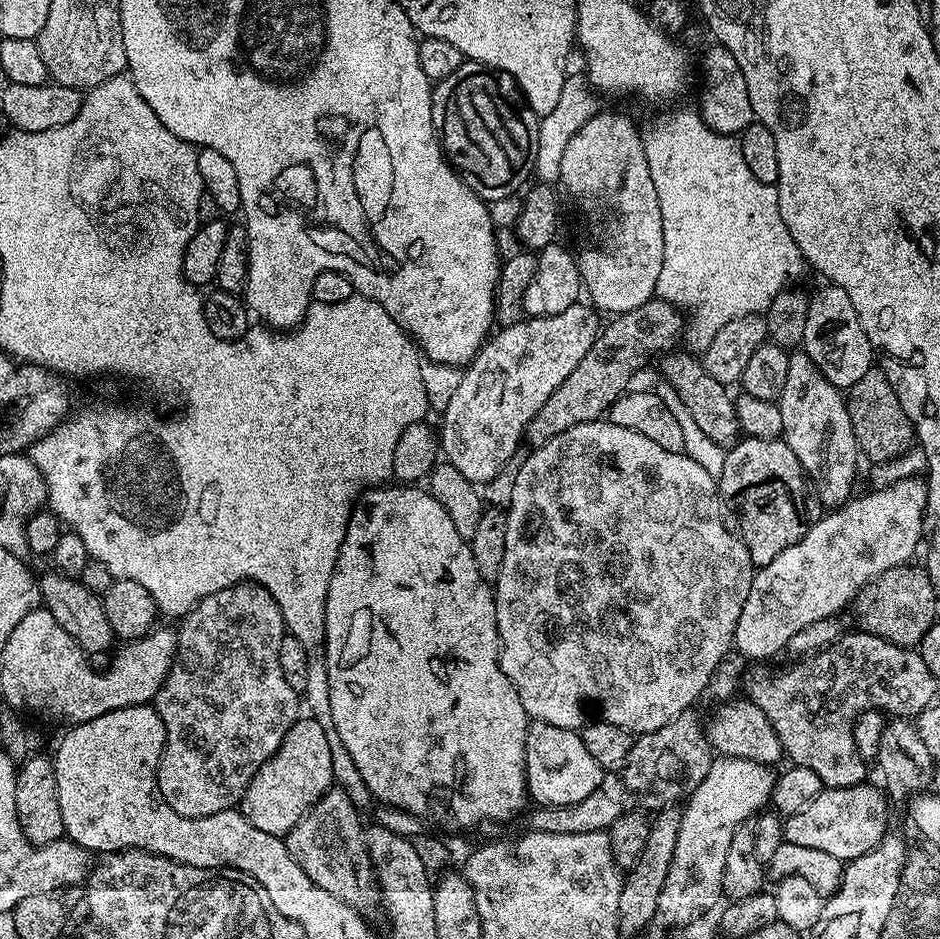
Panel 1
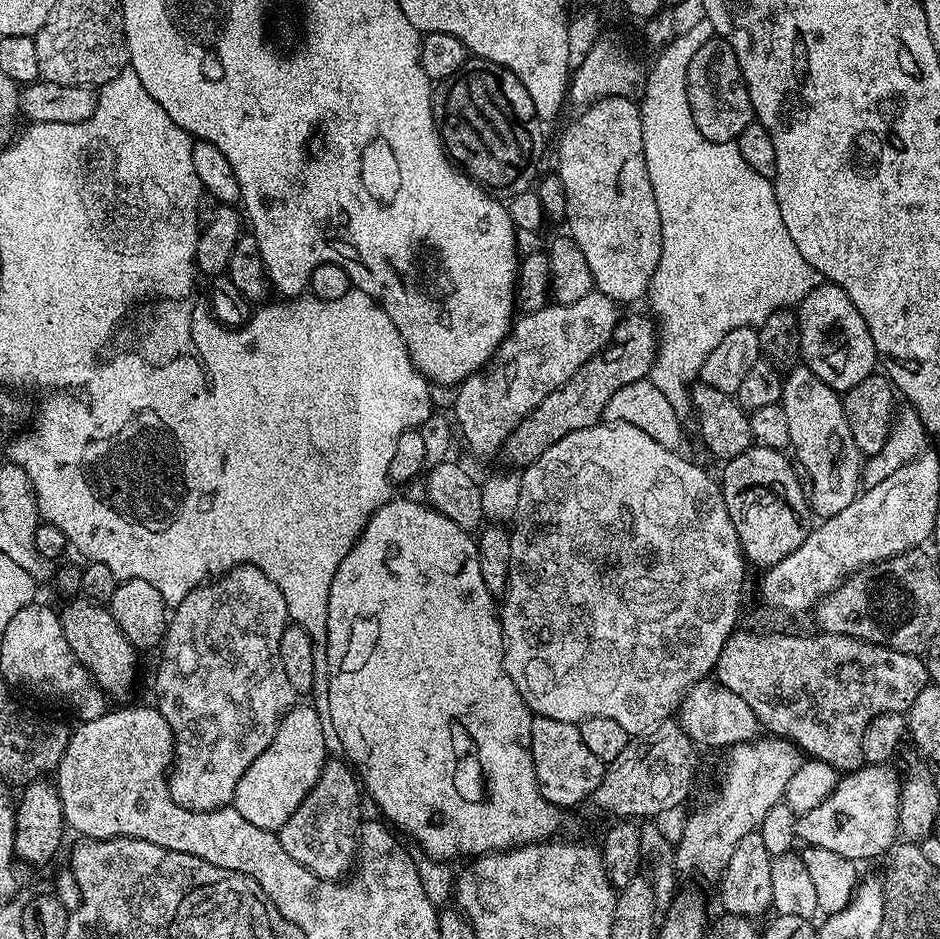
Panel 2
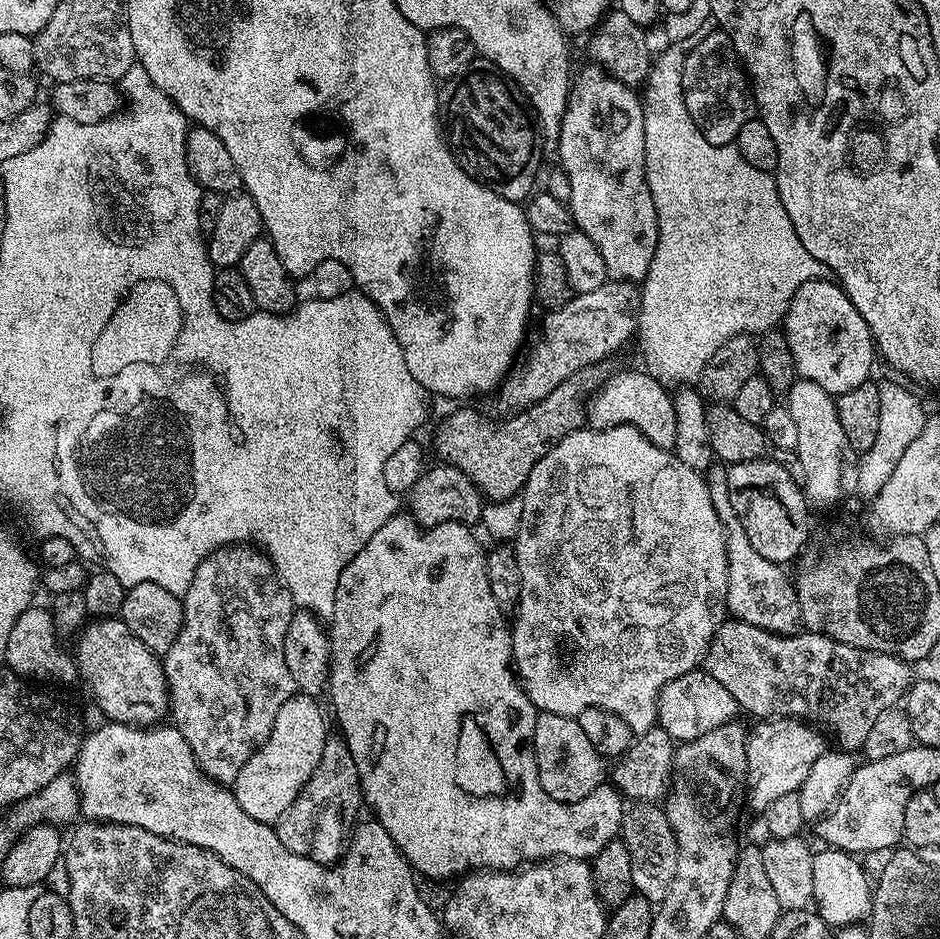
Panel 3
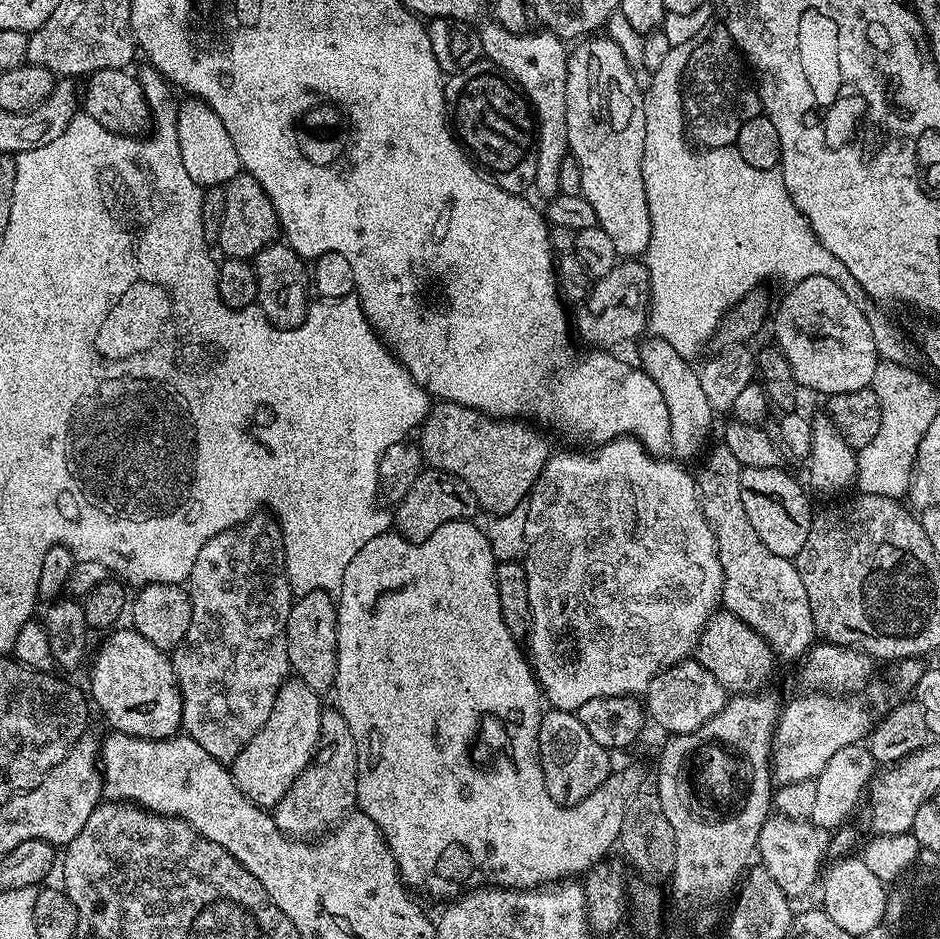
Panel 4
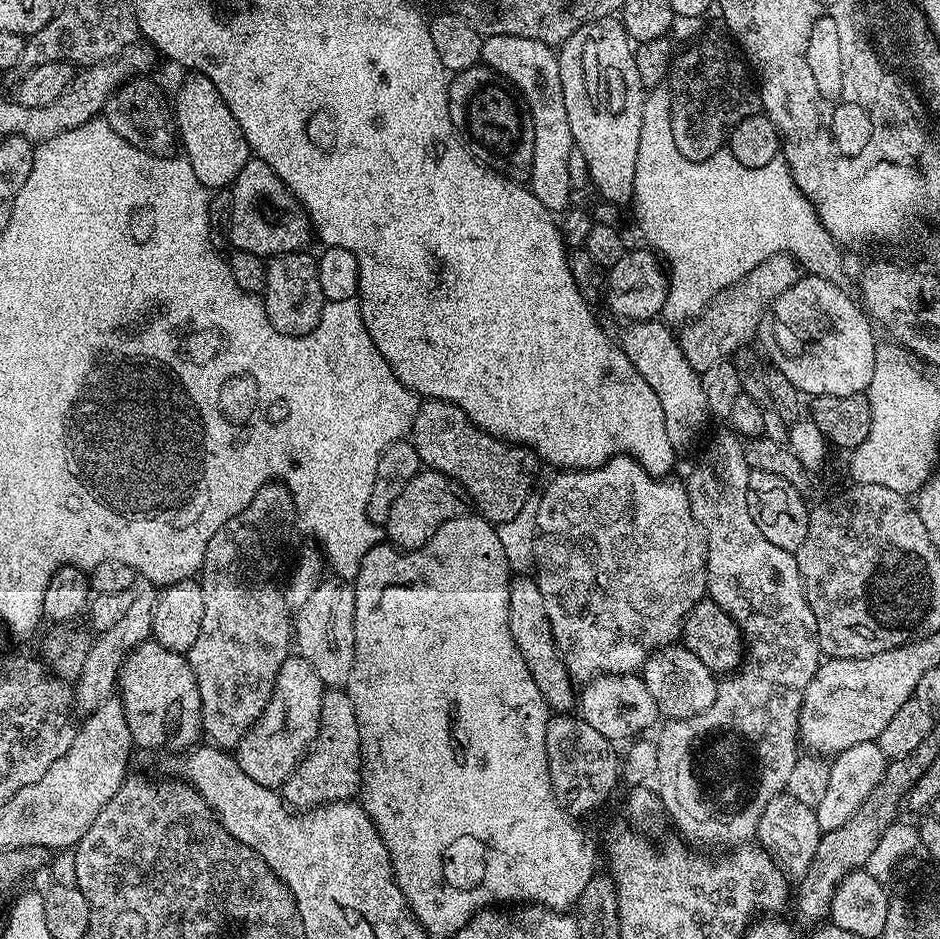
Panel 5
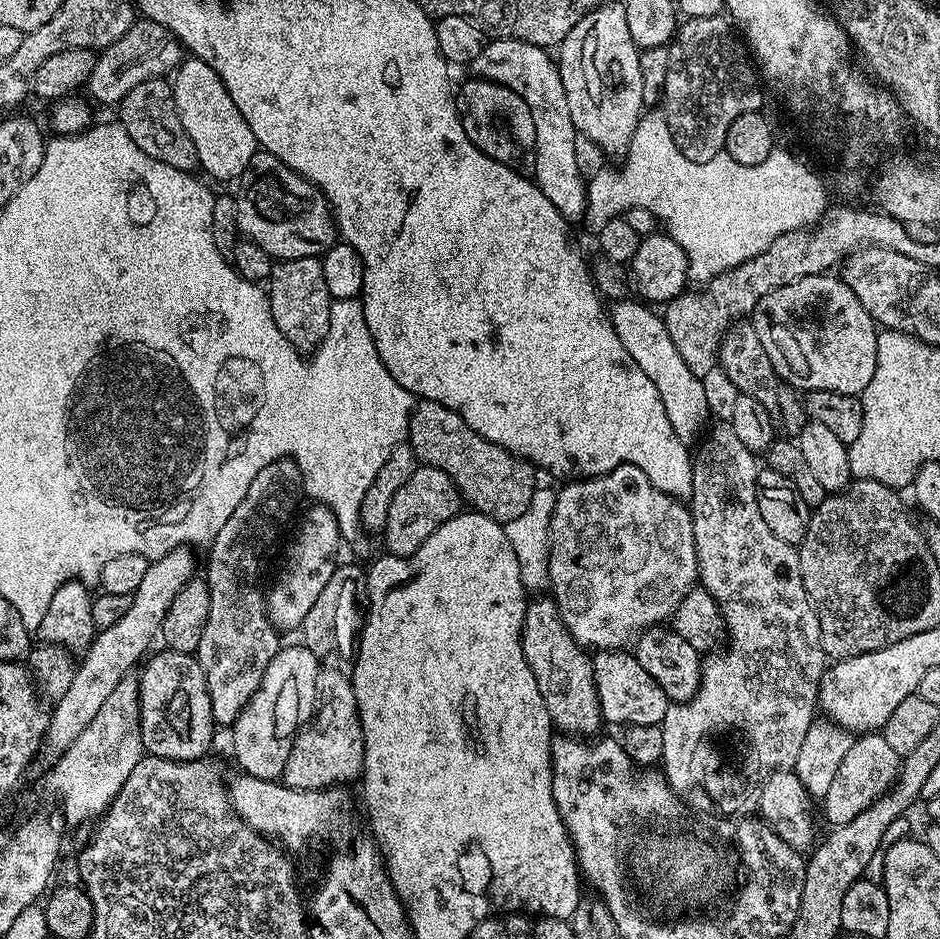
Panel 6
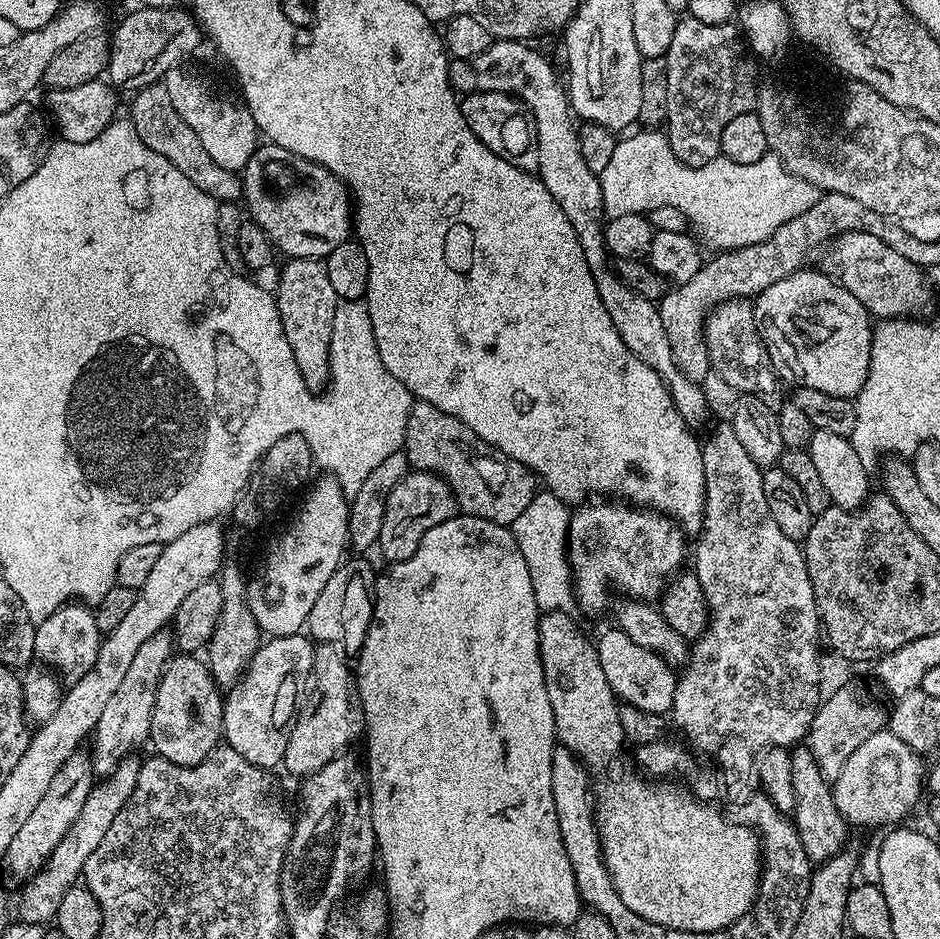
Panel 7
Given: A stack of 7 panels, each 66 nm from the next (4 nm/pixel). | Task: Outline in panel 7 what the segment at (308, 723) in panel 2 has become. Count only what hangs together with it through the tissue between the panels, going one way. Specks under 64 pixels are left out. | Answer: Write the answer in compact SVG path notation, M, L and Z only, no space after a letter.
M307 635L273 636L261 643L260 649L248 663L248 667L239 684L227 693L224 702L224 735L227 747L238 750L246 762L265 770L272 770L283 765L286 754L286 742L292 733L293 723L298 715L298 705L302 693L312 675L312 654L314 644Z

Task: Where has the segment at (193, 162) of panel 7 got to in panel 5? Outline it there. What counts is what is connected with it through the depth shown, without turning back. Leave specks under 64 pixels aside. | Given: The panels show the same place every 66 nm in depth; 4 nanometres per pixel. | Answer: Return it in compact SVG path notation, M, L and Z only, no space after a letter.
M129 78L116 93L104 103L102 119L126 142L136 148L142 148L153 154L168 154L173 151L172 143L178 140L173 113L170 111L170 100L155 84L152 78Z

